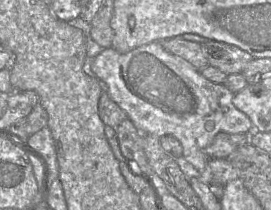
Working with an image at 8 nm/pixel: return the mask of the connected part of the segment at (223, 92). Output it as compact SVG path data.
M154 41L126 53L120 53L113 47L98 50L91 59L91 68L105 83L110 98L125 111L127 117L142 134L155 137L168 135L176 138L183 148L181 162L189 171L201 178L207 178L209 159L205 154L205 148L218 133L250 134L253 131L251 120L234 106L234 94L224 84L206 79L201 71L188 61L166 51L162 41Z

